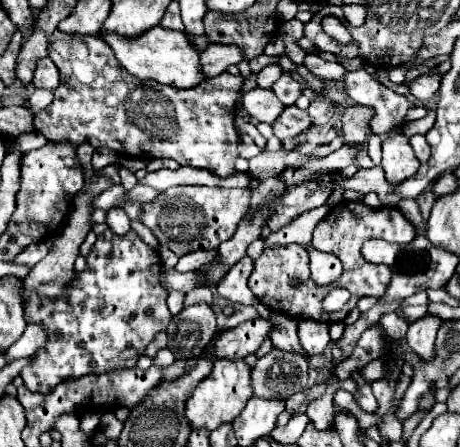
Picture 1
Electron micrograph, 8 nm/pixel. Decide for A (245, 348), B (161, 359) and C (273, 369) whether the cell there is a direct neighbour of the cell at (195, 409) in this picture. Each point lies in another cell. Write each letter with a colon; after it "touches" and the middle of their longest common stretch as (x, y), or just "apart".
A: touches (229, 358)
B: apart
C: touches (250, 381)

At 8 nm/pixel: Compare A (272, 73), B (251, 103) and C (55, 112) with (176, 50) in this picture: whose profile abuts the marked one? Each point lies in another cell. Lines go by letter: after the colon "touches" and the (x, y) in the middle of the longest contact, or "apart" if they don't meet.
A: apart
B: apart
C: touches (121, 64)

